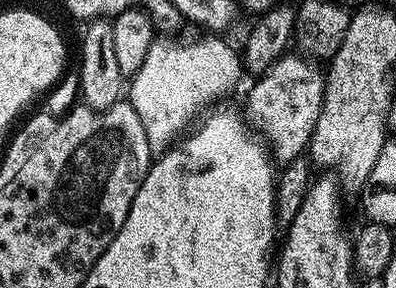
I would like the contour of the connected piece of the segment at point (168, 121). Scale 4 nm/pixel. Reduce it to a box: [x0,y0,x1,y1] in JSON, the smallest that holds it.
[127,35,243,150]

